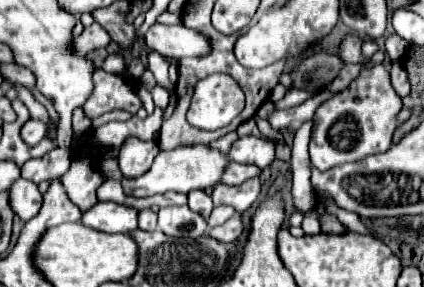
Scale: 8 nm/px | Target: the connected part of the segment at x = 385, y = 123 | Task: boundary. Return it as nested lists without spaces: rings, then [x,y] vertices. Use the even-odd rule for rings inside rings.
[[[376,64],[370,70],[362,70],[360,76],[340,94],[326,100],[314,114],[314,128],[310,140],[310,160],[320,172],[326,172],[344,162],[356,162],[370,154],[386,152],[392,146],[396,130],[396,114],[402,110],[402,102],[394,92],[384,64]]]

